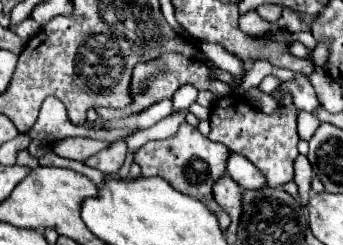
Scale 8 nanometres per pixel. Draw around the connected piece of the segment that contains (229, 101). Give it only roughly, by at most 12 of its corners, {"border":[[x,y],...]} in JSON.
{"border":[[221,98],[210,140],[246,156],[268,180],[294,178],[296,110],[264,114]]}

